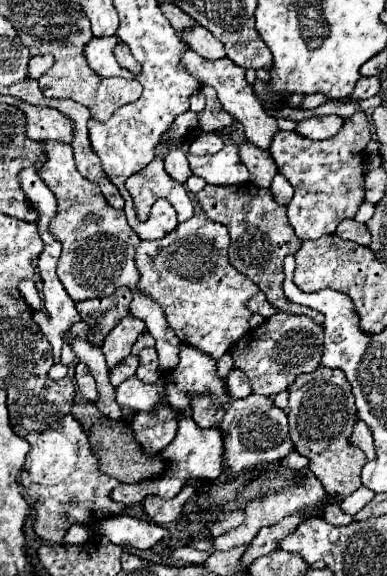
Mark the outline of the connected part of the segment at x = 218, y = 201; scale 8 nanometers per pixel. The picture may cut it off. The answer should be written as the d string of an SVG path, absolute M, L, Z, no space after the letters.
M238 183L238 185L206 185L196 195L202 211L212 219L228 227L230 233L230 247L228 247L228 261L234 269L238 269L242 275L252 279L258 289L268 297L268 303L276 305L278 311L286 311L290 315L306 315L318 325L324 321L322 313L316 313L314 309L306 309L302 305L296 305L288 301L282 293L282 259L288 253L296 253L302 245L302 241L292 233L292 225L288 225L286 207L276 205L272 201L270 189L260 189L252 183Z

